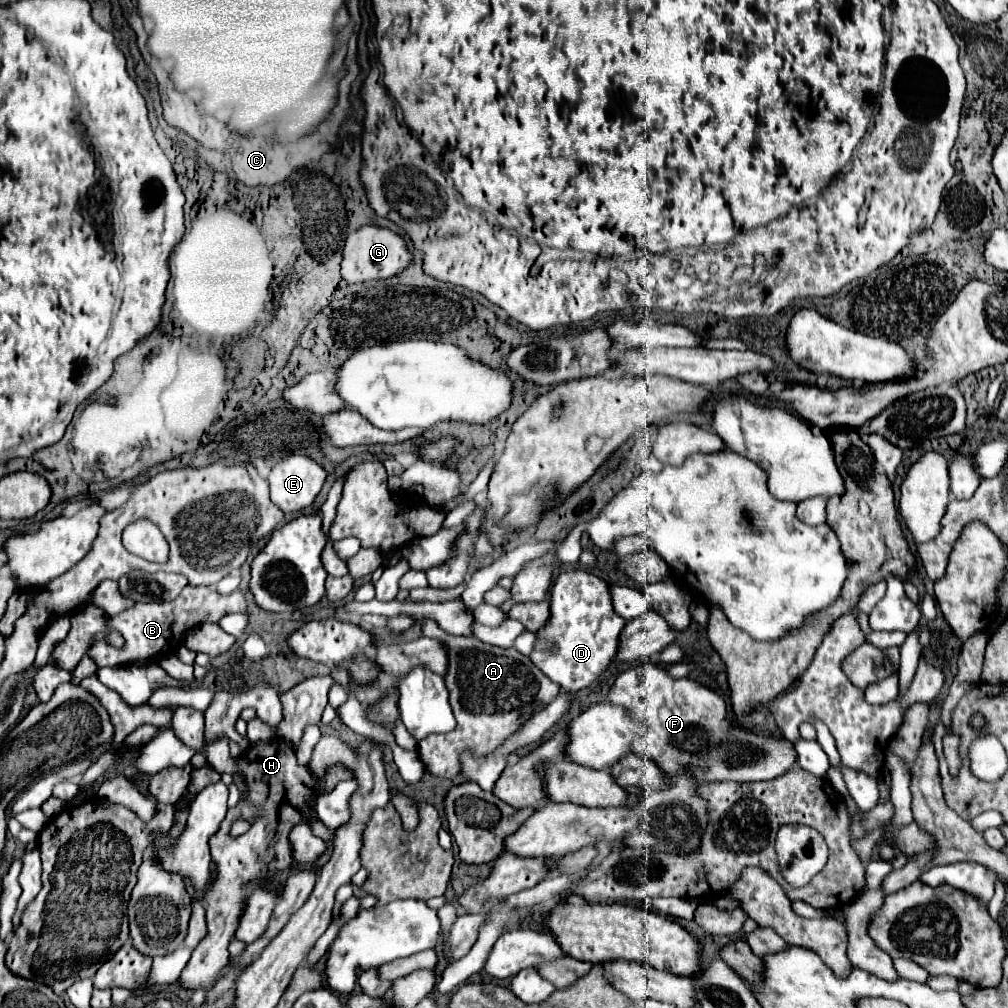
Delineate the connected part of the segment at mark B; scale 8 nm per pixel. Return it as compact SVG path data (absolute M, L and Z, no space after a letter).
M187 585L175 601L135 603L133 607L113 617L107 617L107 627L125 637L125 647L115 649L107 643L105 633L97 633L87 649L87 655L97 663L97 667L129 665L137 661L137 657L153 657L153 653L157 653L157 657L167 657L177 651L177 647L183 643L189 629L209 623L209 621L217 623L221 617L229 613L247 613L247 601L239 589L235 589L231 595L221 595L215 587Z

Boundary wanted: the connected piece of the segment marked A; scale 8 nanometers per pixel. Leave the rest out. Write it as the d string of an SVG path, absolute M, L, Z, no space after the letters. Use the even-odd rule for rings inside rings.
M421 619L421 629L425 637L441 639L449 649L449 669L445 675L445 685L449 689L449 703L457 719L457 727L451 733L429 735L419 741L419 757L425 769L437 777L453 779L461 773L459 755L463 751L489 755L493 749L505 743L533 713L537 713L537 703L547 705L559 695L561 687L549 677L545 677L529 657L521 655L517 649L501 649L479 641L477 637L453 637L447 635L435 619Z

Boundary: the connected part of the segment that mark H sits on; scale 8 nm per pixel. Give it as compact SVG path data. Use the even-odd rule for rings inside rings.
M177 707L171 721L171 731L179 741L195 749L197 753L203 753L207 763L219 771L219 773L243 773L247 785L249 785L249 801L239 801L235 809L229 809L225 821L221 823L221 829L211 837L211 857L217 863L217 877L213 885L205 893L207 901L207 927L209 933L201 941L201 945L193 951L189 963L185 965L181 973L181 987L183 989L211 989L217 981L219 971L229 961L227 945L237 929L237 923L243 913L243 901L247 897L247 883L253 883L257 879L271 879L277 871L283 871L291 865L293 855L289 847L289 829L299 821L309 821L309 803L315 805L315 797L319 791L319 783L309 771L309 767L303 767L297 763L295 753L281 743L279 739L273 739L269 743L257 743L251 745L239 759L231 759L229 747L225 745L225 739L221 741L205 741L205 721L203 713L195 711L191 707ZM313 789L313 791L311 791ZM287 803L287 807L285 807ZM237 819L251 821L251 829L243 833L239 839L229 839L229 829Z

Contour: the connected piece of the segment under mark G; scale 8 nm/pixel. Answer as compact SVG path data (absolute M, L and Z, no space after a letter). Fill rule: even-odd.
M365 225L351 233L347 237L345 249L343 249L343 263L341 263L341 275L347 283L365 283L375 279L391 279L401 275L409 265L413 263L413 253L407 247L405 237L397 235L391 229Z

